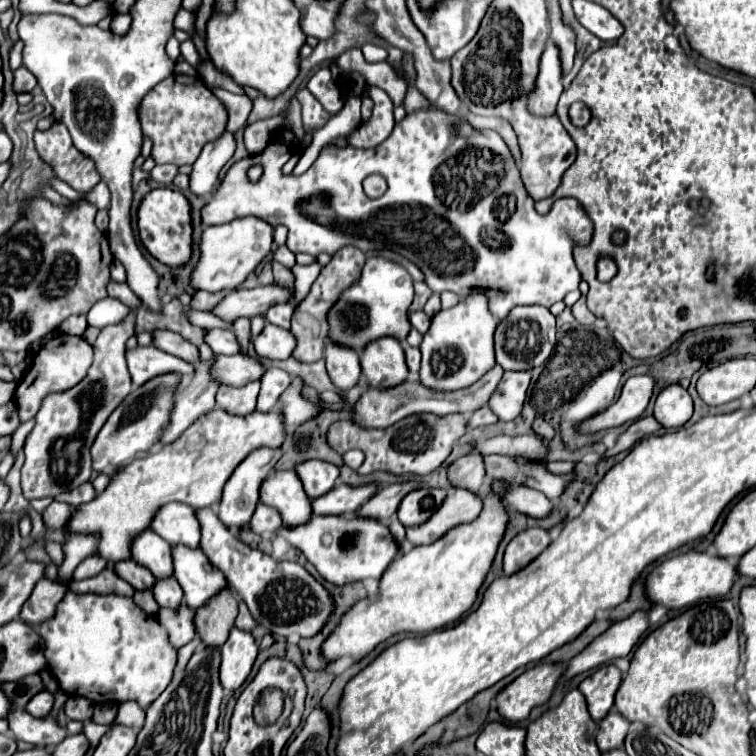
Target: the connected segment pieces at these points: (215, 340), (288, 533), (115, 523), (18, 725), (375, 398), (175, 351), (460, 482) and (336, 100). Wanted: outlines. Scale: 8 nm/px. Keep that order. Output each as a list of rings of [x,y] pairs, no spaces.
[[[206,329],[204,343],[212,349],[214,355],[236,355],[238,353],[238,343],[236,337],[230,329]]]
[[[314,515],[304,525],[296,525],[296,527],[284,525],[278,531],[278,535],[282,535],[294,549],[302,551],[306,559],[318,569],[318,573],[334,585],[344,585],[368,577],[380,579],[386,565],[396,557],[398,551],[388,527],[376,519]]]
[[[212,411],[190,425],[178,441],[152,451],[144,459],[134,459],[120,471],[108,489],[94,501],[82,505],[68,521],[70,531],[98,533],[98,555],[108,561],[130,559],[132,537],[150,527],[152,515],[170,501],[188,503],[194,507],[212,507],[220,503],[222,487],[244,457],[258,447],[284,445],[290,435],[286,433],[284,419],[278,411],[260,415],[258,411],[246,417],[234,417],[226,411]]]
[[[56,691],[52,713],[48,717],[42,717],[42,719],[32,717],[26,709],[14,709],[12,713],[8,713],[10,731],[20,741],[54,749],[68,735],[66,727],[58,725],[58,721],[56,721],[56,715],[58,715],[60,707],[66,703],[66,699],[68,697],[62,691]]]
[[[496,365],[494,369],[490,369],[486,375],[482,375],[474,385],[470,385],[468,389],[462,391],[452,391],[452,393],[438,393],[432,389],[426,389],[424,385],[420,385],[420,381],[404,381],[402,385],[396,385],[392,389],[368,389],[366,393],[362,393],[362,397],[354,403],[352,409],[352,423],[360,425],[362,429],[384,429],[394,425],[396,421],[414,415],[414,413],[436,413],[436,415],[448,415],[448,413],[464,413],[470,415],[476,409],[488,405],[488,399],[492,397],[492,393],[496,391],[500,379],[502,379],[504,369],[500,369],[500,365]]]
[[[156,329],[156,331],[152,331],[152,345],[166,353],[182,357],[190,363],[198,363],[198,349],[194,345],[190,345],[188,341],[184,341],[178,333],[172,333],[166,329]]]
[[[468,453],[448,467],[448,481],[452,487],[462,487],[470,493],[478,493],[484,485],[484,463],[482,455]]]
[[[322,67],[320,71],[316,71],[316,73],[310,77],[306,89],[322,103],[324,111],[328,111],[328,113],[338,113],[340,107],[344,105],[342,91],[340,91],[340,87],[334,83],[332,73],[330,73],[328,67]]]

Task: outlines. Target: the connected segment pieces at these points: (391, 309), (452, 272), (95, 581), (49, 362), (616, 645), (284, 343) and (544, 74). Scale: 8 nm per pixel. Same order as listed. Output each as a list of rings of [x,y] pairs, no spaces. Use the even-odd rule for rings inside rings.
[[[368,257],[364,269],[360,271],[360,281],[344,289],[344,293],[336,299],[336,305],[332,305],[332,311],[328,311],[328,339],[336,345],[354,349],[356,353],[362,353],[370,341],[386,335],[400,341],[412,327],[408,323],[408,307],[412,297],[412,277],[400,263],[384,257]]]
[[[432,107],[416,111],[396,123],[390,137],[370,151],[360,151],[356,147],[324,147],[314,165],[298,177],[282,175],[280,169],[270,169],[266,159],[268,149],[236,161],[226,171],[212,199],[200,211],[202,225],[230,223],[232,219],[250,215],[260,217],[272,227],[288,227],[286,245],[292,253],[302,251],[314,257],[322,251],[334,255],[346,245],[356,245],[364,253],[392,249],[422,269],[424,281],[434,293],[454,291],[464,297],[472,293],[470,289],[474,287],[504,291],[506,295],[498,295],[490,303],[498,319],[508,317],[510,309],[516,305],[552,307],[556,301],[562,301],[566,293],[578,289],[582,279],[574,265],[573,249],[576,245],[586,245],[592,237],[592,221],[582,205],[576,199],[562,199],[556,201],[552,213],[538,215],[534,199],[526,193],[520,171],[502,137],[494,131],[476,131],[456,115],[446,115]],[[254,165],[264,169],[256,183],[248,179],[248,169]],[[372,173],[382,175],[388,183],[388,193],[378,199],[370,199],[362,189],[362,181]],[[450,239],[462,241],[466,249],[450,249]]]
[[[106,567],[102,573],[98,573],[92,579],[84,579],[84,581],[72,581],[70,589],[76,593],[98,593],[98,595],[108,595],[108,593],[118,593],[118,595],[126,595],[132,597],[134,589],[132,585],[128,585],[124,579],[120,579],[112,567]]]
[[[62,333],[52,337],[36,353],[32,369],[16,387],[16,405],[18,405],[20,421],[28,421],[30,417],[34,417],[36,411],[40,409],[40,401],[44,401],[48,393],[62,393],[62,389],[68,389],[68,387],[72,389],[74,385],[78,385],[84,373],[88,371],[88,367],[92,365],[92,355],[94,355],[92,345],[86,343],[82,337],[72,337],[72,335],[62,335]]]
[[[636,611],[630,617],[614,623],[608,631],[596,637],[582,653],[578,653],[568,663],[564,679],[610,663],[612,659],[626,657],[646,629],[648,629],[648,611]]]
[[[266,323],[262,333],[258,337],[254,337],[254,349],[260,359],[284,361],[292,355],[294,347],[296,347],[294,335],[272,323]]]
[[[548,43],[540,57],[540,73],[536,79],[536,89],[528,97],[528,109],[534,115],[554,115],[556,103],[562,93],[562,69],[558,47]]]

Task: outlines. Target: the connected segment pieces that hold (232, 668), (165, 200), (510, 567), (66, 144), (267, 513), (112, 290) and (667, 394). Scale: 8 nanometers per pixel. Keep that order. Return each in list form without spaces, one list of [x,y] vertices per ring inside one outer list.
[[[232,629],[228,641],[222,645],[222,665],[220,683],[228,691],[236,691],[252,671],[258,647],[248,631]]]
[[[170,187],[152,189],[138,207],[138,237],[142,245],[150,251],[152,257],[158,261],[178,267],[188,263],[192,255],[192,225],[190,225],[190,205],[186,197]]]
[[[532,527],[532,529],[526,529],[526,531],[518,533],[506,547],[506,553],[504,553],[504,573],[512,575],[518,569],[526,567],[550,543],[552,543],[550,533],[546,529],[540,529],[540,527]]]
[[[60,121],[52,123],[46,131],[36,131],[36,149],[40,149],[40,157],[48,161],[54,173],[74,191],[88,193],[100,181],[94,163],[72,145],[70,133]]]
[[[258,503],[254,515],[252,515],[252,521],[250,521],[250,529],[256,533],[256,535],[272,535],[278,527],[282,527],[284,523],[280,521],[280,515],[276,513],[276,509],[264,505],[264,503]]]
[[[110,281],[108,283],[108,295],[114,297],[114,299],[118,299],[118,301],[122,301],[128,307],[132,307],[132,305],[140,307],[140,299],[132,293],[132,289],[126,283],[114,283],[114,281]]]
[[[670,385],[660,391],[654,403],[654,417],[666,429],[680,429],[692,417],[692,397],[680,385]]]

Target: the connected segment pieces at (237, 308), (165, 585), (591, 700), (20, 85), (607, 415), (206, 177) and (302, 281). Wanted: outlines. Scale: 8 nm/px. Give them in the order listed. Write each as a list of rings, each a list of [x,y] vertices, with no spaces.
[[[278,285],[268,287],[256,287],[256,289],[236,289],[228,293],[216,307],[210,309],[212,315],[226,323],[234,323],[240,317],[252,319],[258,313],[266,313],[268,307],[276,303],[294,303],[288,289],[282,289]]]
[[[162,577],[156,579],[156,585],[152,587],[154,599],[158,601],[160,607],[178,607],[182,603],[182,589],[174,577]]]
[[[614,663],[600,667],[596,673],[592,673],[580,683],[578,689],[584,693],[588,701],[588,711],[594,721],[600,721],[610,711],[620,683],[622,683],[622,673]]]
[[[20,67],[14,71],[14,91],[16,93],[32,93],[36,83],[38,83],[36,77],[32,77],[32,73],[26,67]]]
[[[634,375],[624,383],[622,395],[612,407],[594,415],[592,419],[580,423],[578,429],[584,433],[592,433],[592,431],[600,431],[600,429],[620,427],[626,421],[634,421],[648,407],[652,393],[654,393],[654,377],[652,375]]]
[[[224,133],[216,141],[208,143],[190,173],[190,191],[198,197],[210,195],[218,183],[218,173],[226,165],[226,161],[234,155],[236,141],[232,133]]]
[[[314,261],[310,265],[294,265],[292,267],[292,273],[296,277],[296,295],[294,295],[296,303],[300,303],[308,295],[310,287],[316,281],[316,277],[320,275],[320,271],[322,271],[322,267],[318,265],[318,261]]]

